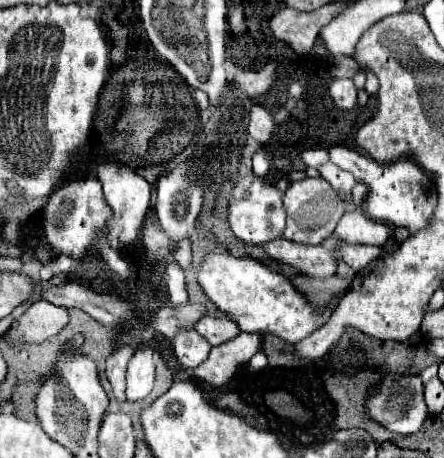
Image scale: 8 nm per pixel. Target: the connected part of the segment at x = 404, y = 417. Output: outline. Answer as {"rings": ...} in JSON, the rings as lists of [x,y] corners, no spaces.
{"rings":[[[402,376],[400,382],[388,378],[366,400],[366,408],[370,418],[398,434],[418,432],[428,416],[424,388],[416,388],[416,376]]]}

